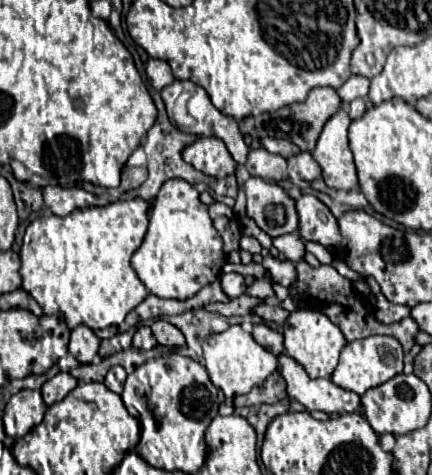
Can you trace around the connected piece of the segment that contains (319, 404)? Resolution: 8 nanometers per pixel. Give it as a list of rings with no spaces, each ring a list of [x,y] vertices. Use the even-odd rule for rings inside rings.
[[[285,352],[277,356],[279,372],[287,384],[287,396],[301,402],[309,412],[323,410],[327,414],[331,412],[361,412],[359,410],[359,396],[355,392],[347,392],[339,386],[335,386],[327,378],[309,378],[305,368],[295,362]]]

